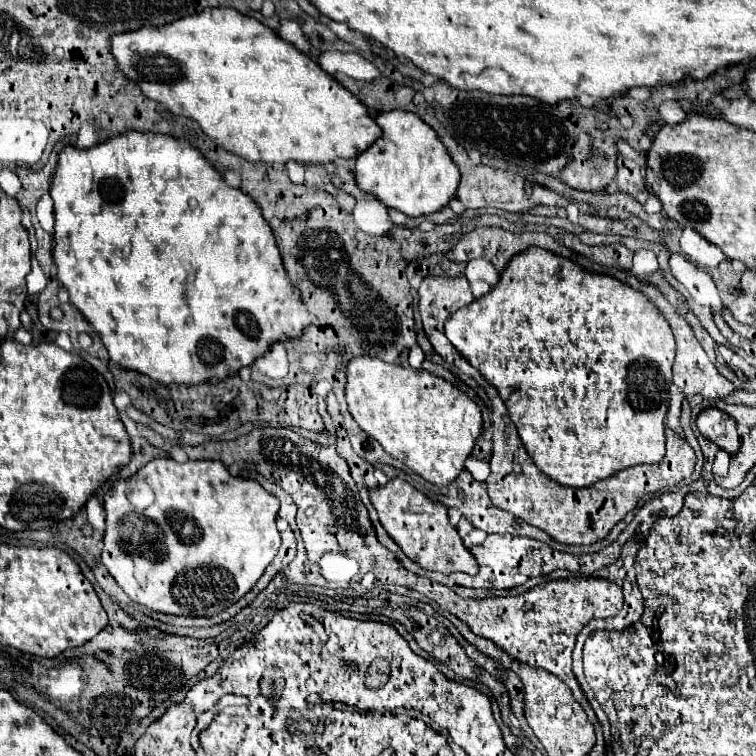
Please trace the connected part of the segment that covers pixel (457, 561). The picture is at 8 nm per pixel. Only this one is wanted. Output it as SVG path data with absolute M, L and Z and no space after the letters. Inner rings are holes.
M399 478L389 480L385 486L371 488L369 500L375 506L387 534L401 546L405 556L417 562L421 568L443 572L443 574L451 574L451 572L477 574L479 570L477 560L463 546L463 540L457 534L457 530L449 524L447 508L443 504L429 500L427 496L417 492L411 484Z

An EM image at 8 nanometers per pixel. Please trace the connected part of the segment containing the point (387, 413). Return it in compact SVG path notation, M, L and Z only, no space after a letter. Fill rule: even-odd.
M359 356L353 358L347 366L347 404L349 412L355 418L355 422L373 436L387 454L407 464L415 474L419 474L423 480L445 486L451 484L459 472L465 468L465 460L471 454L475 440L479 438L483 430L483 418L479 406L463 394L459 388L455 388L451 382L427 372L427 370L415 370L411 366L397 366L387 364L379 358L371 356Z

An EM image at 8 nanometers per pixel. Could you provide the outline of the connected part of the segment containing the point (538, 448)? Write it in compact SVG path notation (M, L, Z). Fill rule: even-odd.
M531 246L525 252L519 252L515 254L515 258L511 258L509 266L501 274L499 284L489 294L473 300L469 306L459 308L455 314L447 318L445 334L449 342L459 350L459 354L471 366L475 366L489 384L497 388L499 396L503 398L509 410L513 424L519 430L519 436L527 448L527 454L549 478L565 486L581 488L581 486L591 486L599 480L605 480L617 474L619 470L625 470L637 464L661 462L661 458L665 456L665 414L669 408L667 402L669 402L669 386L671 386L671 364L675 358L675 340L673 340L669 322L661 316L655 304L649 302L643 292L631 288L629 284L619 282L617 278L607 274L587 271L567 258L561 258L543 248Z

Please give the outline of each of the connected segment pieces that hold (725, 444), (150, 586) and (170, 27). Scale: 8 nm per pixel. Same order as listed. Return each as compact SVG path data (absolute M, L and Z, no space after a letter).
M705 408L697 418L697 428L705 438L729 454L739 452L739 434L735 420L729 414L723 414L719 408Z
M157 458L149 464L145 464L135 476L127 480L117 480L105 496L105 510L107 510L107 530L105 530L105 548L101 554L101 562L109 570L109 574L117 580L117 584L123 588L123 592L137 604L143 604L155 612L165 612L165 614L177 614L177 616L213 616L225 610L227 606L235 604L243 594L247 594L257 578L265 572L265 568L271 564L275 558L279 546L281 546L281 536L275 526L275 516L279 510L279 500L275 494L267 492L257 480L251 478L239 478L231 476L229 470L219 462L219 460L187 460L185 464L177 464L173 458Z
M207 8L201 14L185 16L185 18L179 18L175 22L159 26L159 28L139 28L135 32L117 34L111 38L111 50L113 50L113 56L119 60L119 70L125 72L129 78L137 80L147 98L165 104L177 116L193 118L195 122L201 124L205 134L209 134L219 146L223 146L225 150L237 154L249 162L269 162L269 164L283 162L285 164L289 160L295 160L301 164L329 164L337 158L353 158L353 156L361 154L383 134L383 130L375 124L375 118L369 116L369 108L357 96L353 96L347 88L343 88L333 76L329 76L311 56L303 54L301 50L297 50L295 46L291 46L289 42L279 38L279 34L275 30L271 30L269 26L265 26L263 22L243 16L233 8Z

